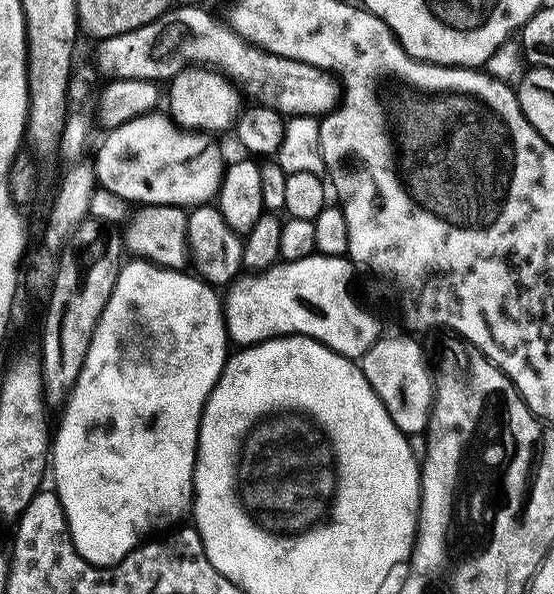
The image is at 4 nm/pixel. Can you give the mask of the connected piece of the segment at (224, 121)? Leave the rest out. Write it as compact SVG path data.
M190 66L188 69L175 74L166 86L166 102L168 98L167 111L171 114L173 121L182 128L194 132L209 132L208 130L231 131L236 125L236 119L240 116L242 103L242 90L232 78L223 72L217 72L212 68L201 68Z

